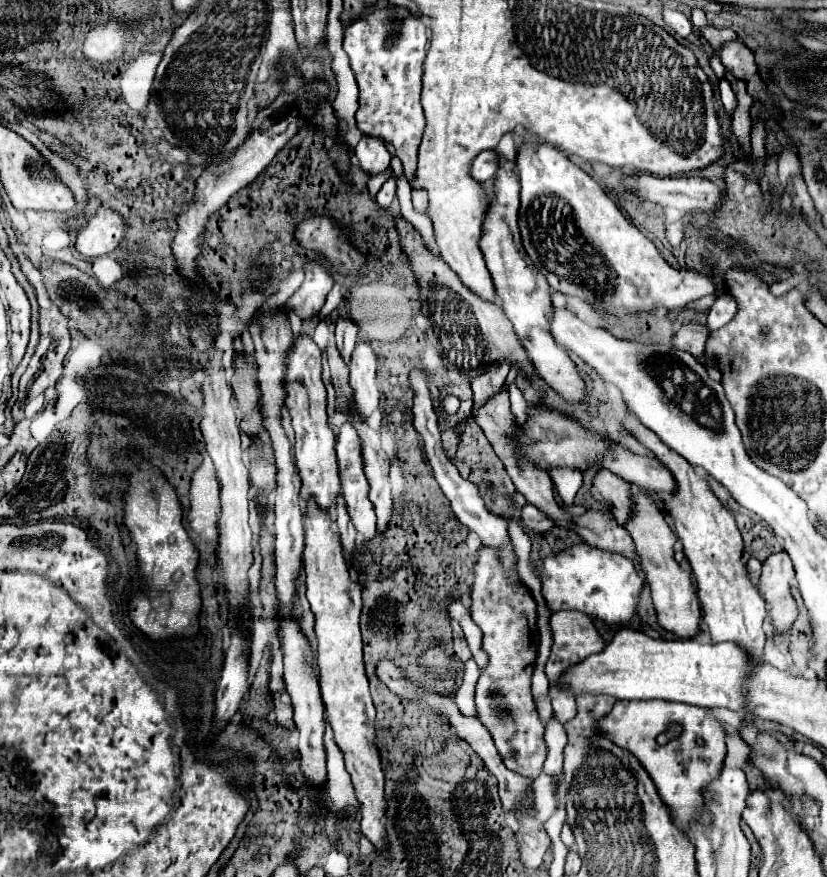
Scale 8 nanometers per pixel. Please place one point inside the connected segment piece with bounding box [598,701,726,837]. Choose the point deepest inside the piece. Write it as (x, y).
(681, 769)

